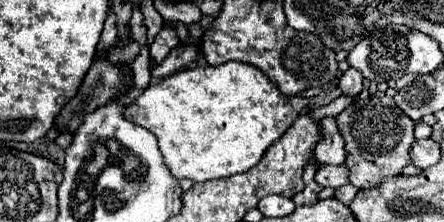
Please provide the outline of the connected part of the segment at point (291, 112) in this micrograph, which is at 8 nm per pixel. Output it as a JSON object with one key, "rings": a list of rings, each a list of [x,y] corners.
{"rings":[[[230,61],[216,67],[196,67],[178,71],[160,83],[154,83],[146,87],[138,99],[124,109],[124,117],[144,129],[148,129],[156,139],[160,153],[164,157],[164,165],[170,169],[172,177],[176,179],[190,179],[194,183],[204,183],[212,179],[224,179],[236,173],[244,173],[258,165],[266,149],[282,137],[282,133],[296,121],[296,117],[304,109],[316,109],[322,105],[328,105],[336,97],[340,97],[342,91],[338,87],[328,89],[312,99],[302,97],[286,97],[262,77],[260,69],[254,69],[252,65]]]}

